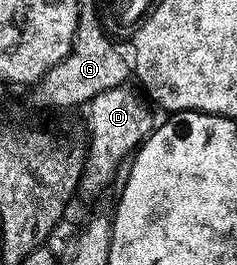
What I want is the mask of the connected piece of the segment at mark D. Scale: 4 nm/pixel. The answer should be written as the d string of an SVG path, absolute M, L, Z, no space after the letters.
M123 83L114 89L105 90L90 100L86 107L89 140L87 139L84 170L78 188L81 198L99 195L112 182L123 158L130 157L155 127L152 107L130 86L132 85Z

